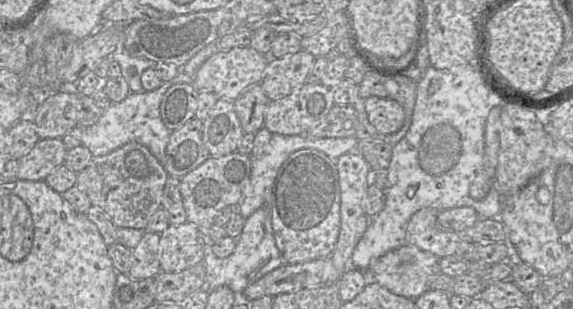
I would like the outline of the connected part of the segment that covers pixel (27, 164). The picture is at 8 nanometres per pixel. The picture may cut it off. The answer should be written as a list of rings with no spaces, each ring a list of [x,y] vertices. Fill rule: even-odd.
[[[40,139],[28,154],[19,159],[17,177],[45,181],[57,167],[64,165],[66,151],[61,139]]]

